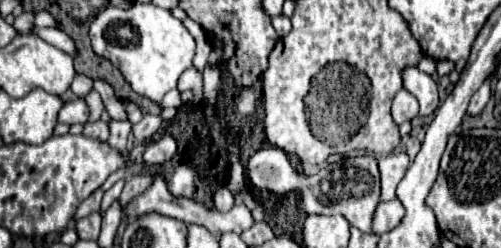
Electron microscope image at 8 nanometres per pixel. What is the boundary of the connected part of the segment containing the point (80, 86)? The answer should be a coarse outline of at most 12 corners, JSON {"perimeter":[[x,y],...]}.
{"perimeter":[[76,74],[70,88],[76,96],[92,90],[92,78]]}

